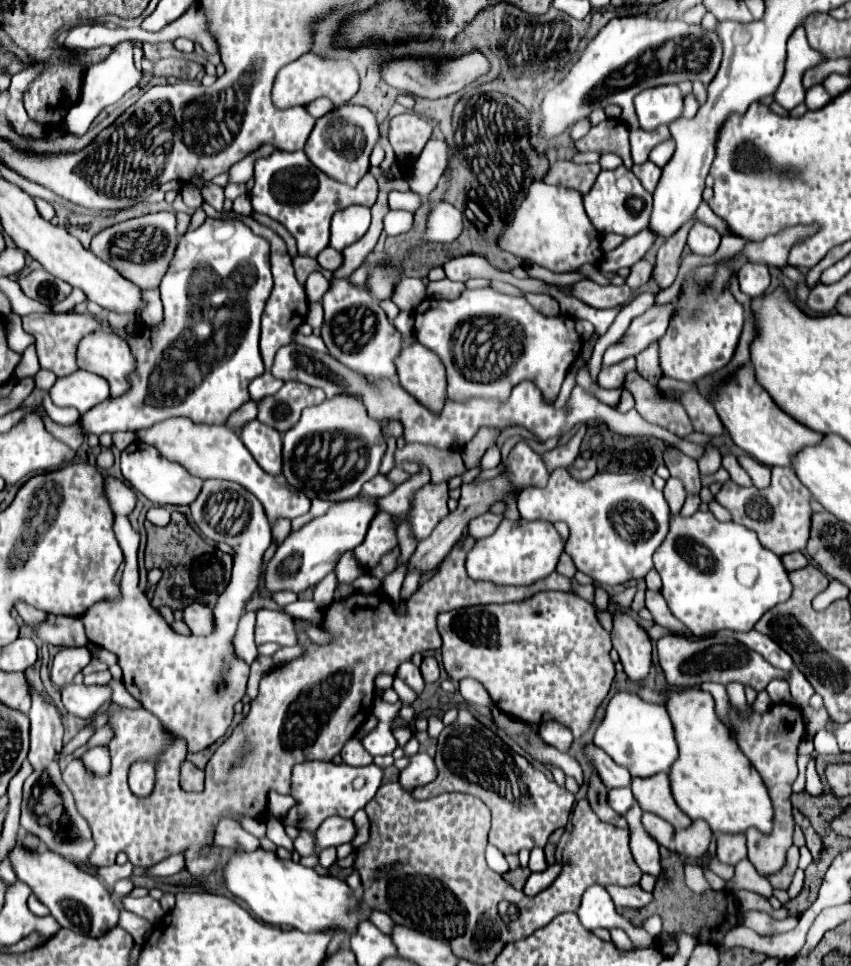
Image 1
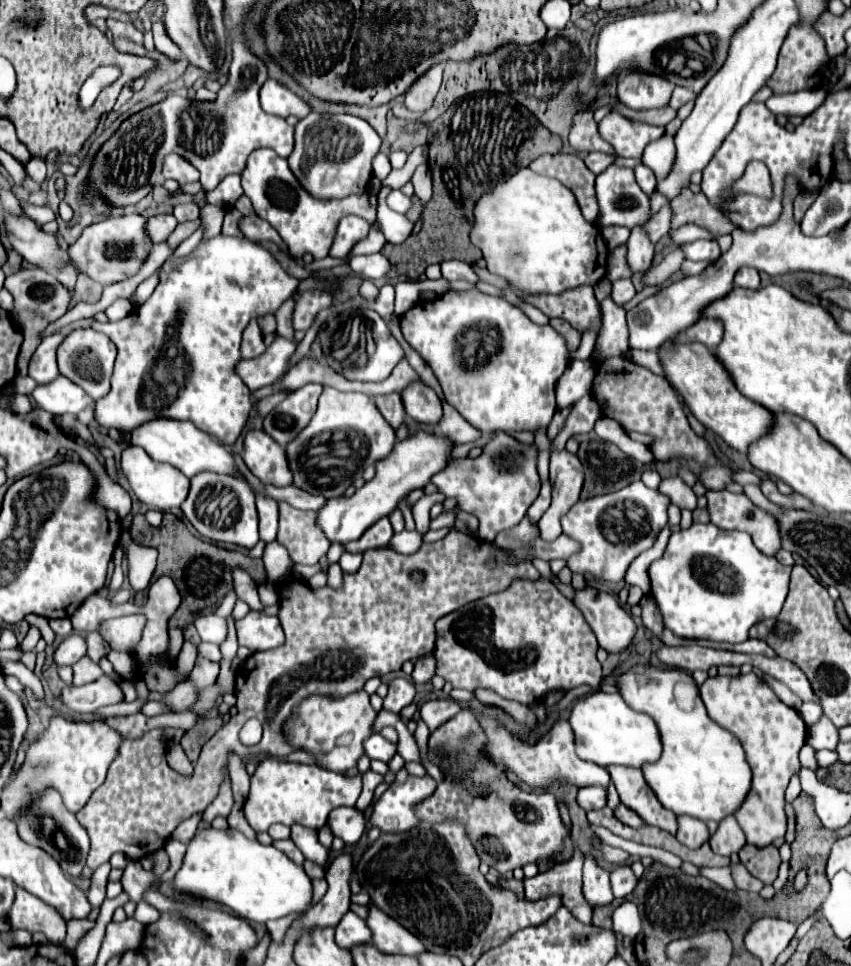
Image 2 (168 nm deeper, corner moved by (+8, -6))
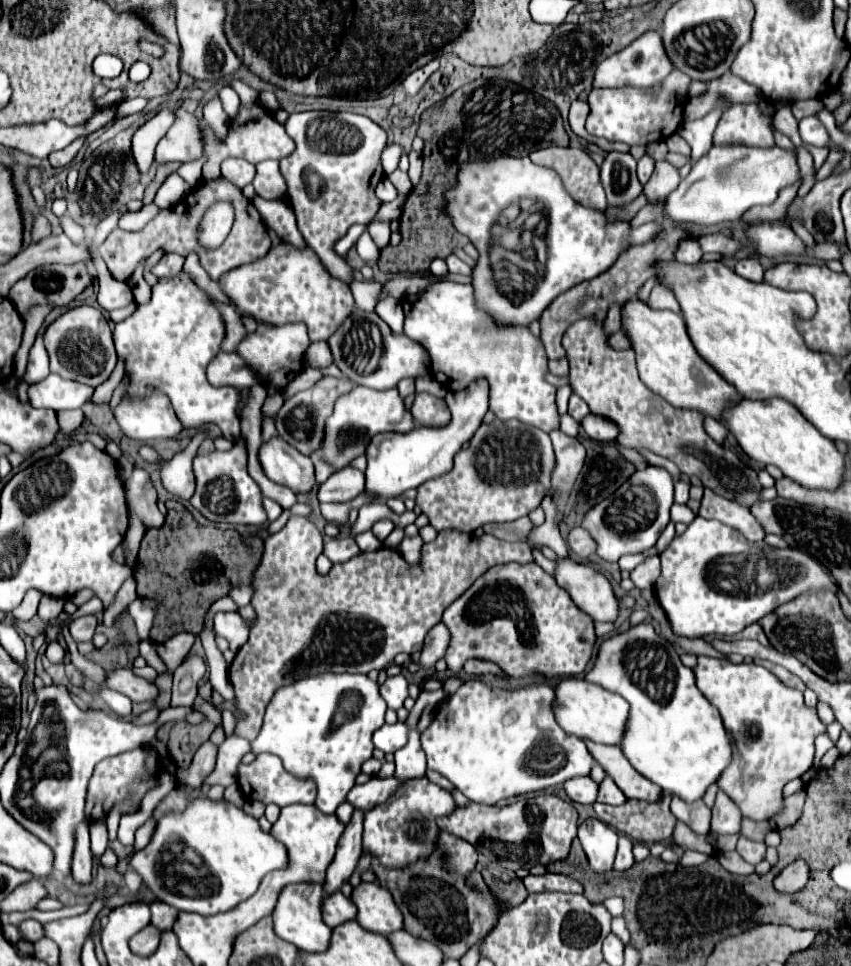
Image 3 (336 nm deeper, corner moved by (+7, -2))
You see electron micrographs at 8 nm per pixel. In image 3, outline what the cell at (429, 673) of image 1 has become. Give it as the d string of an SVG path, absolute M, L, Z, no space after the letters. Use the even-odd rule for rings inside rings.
M437 623L429 635L425 637L425 645L423 645L423 651L421 651L421 657L417 663L411 663L407 669L411 673L415 673L419 667L423 669L433 669L435 661L441 659L445 655L449 647L449 629L443 625L443 623Z

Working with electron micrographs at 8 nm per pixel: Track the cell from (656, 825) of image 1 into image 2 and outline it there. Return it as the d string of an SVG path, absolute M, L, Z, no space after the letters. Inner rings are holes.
M620 805L614 813L616 813L616 817L618 817L622 823L626 823L626 825L632 827L632 829L640 829L640 827L644 827L644 821L642 821L632 809L628 809L628 807L624 807L624 805Z

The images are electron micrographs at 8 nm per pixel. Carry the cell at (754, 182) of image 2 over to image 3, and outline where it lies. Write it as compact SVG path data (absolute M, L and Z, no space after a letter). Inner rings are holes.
M711 147L697 163L691 173L679 183L679 187L667 197L665 215L679 223L695 223L701 227L735 223L745 211L755 205L771 205L783 187L801 181L797 151L773 147Z

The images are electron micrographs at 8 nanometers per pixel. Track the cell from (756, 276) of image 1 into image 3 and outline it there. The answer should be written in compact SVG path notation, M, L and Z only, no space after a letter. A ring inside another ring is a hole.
M753 257L737 259L733 269L735 269L737 275L741 275L741 277L745 277L749 281L757 281L757 283L763 281L763 267L761 267L759 259L753 259Z

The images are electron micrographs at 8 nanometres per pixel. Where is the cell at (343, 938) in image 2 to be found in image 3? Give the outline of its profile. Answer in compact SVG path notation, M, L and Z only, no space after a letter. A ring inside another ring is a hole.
M335 891L333 895L325 895L321 909L323 909L321 915L329 927L337 927L349 919L355 919L357 913L355 905L341 891Z

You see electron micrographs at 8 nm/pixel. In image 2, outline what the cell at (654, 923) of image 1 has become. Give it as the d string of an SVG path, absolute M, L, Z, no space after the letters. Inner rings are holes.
M624 901L612 915L614 921L614 931L622 933L624 937L636 937L642 931L642 915L638 907L630 901Z

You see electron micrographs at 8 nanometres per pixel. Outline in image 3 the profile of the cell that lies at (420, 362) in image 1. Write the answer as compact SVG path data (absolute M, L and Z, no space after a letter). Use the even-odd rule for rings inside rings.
M417 393L411 413L417 425L427 425L427 427L441 427L449 423L449 415L451 415L447 403L429 393Z

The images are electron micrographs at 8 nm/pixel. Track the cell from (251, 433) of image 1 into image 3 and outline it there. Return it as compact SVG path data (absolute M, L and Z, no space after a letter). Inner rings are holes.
M273 437L269 443L263 443L259 459L265 475L275 483L287 485L295 493L309 493L315 487L313 461L281 437Z

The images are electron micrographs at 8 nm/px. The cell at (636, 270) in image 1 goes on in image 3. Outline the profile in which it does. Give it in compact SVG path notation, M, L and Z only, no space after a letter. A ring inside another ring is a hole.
M657 161L653 175L651 175L649 183L645 185L645 195L649 197L649 201L667 197L673 189L677 189L679 181L681 181L681 177L679 177L677 167L673 167L667 161Z

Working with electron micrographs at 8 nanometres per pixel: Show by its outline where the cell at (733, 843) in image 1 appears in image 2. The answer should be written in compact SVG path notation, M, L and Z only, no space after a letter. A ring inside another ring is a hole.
M726 817L724 821L720 821L718 831L710 839L712 851L718 853L718 855L724 855L724 857L730 857L732 853L738 853L744 845L746 845L744 831L740 829L740 825L736 823L734 817Z

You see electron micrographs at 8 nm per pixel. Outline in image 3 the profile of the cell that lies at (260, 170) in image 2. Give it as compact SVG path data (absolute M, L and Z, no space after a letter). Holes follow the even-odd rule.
M267 159L257 163L257 175L253 179L253 187L263 199L281 199L287 195L285 179L279 173L279 161Z

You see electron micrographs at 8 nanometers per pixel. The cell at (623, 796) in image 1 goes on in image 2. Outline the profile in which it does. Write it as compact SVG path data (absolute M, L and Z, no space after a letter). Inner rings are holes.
M584 787L578 791L578 805L586 811L604 809L608 801L608 793L604 787Z

